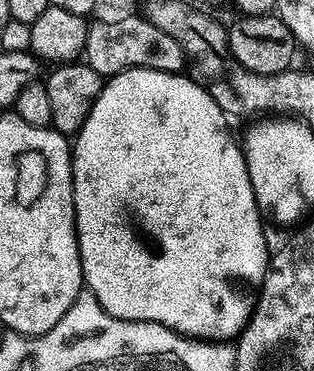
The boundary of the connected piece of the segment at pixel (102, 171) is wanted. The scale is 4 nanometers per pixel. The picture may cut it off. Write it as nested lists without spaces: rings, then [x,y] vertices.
[[[134,67],[120,75],[112,75],[104,82],[102,93],[95,99],[86,121],[79,126],[73,139],[71,180],[75,190],[75,235],[79,239],[86,290],[94,293],[99,304],[113,317],[160,323],[170,331],[178,331],[180,335],[193,339],[231,341],[247,326],[247,320],[255,310],[257,292],[267,272],[269,250],[267,239],[263,236],[263,223],[259,220],[259,204],[249,181],[244,148],[235,144],[227,128],[229,116],[217,105],[217,101],[213,101],[211,91],[202,82],[186,79],[185,76],[173,71]]]

